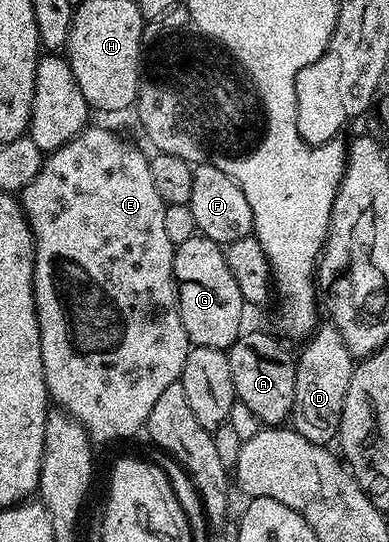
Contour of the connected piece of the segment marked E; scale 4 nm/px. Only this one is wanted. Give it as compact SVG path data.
M89 126L58 150L47 153L44 165L38 170L36 177L18 193L24 216L32 227L32 241L36 244L34 302L42 338L42 370L46 378L48 395L51 403L73 416L88 431L89 440L97 445L104 444L107 440L124 440L147 425L154 401L165 392L166 386L179 381L182 366L186 366L190 347L186 326L182 326L180 317L180 295L176 289L172 265L176 249L170 242L170 237L166 235L165 203L162 194L158 194L157 188L154 187L154 178L150 174L148 162L149 157L144 156L142 149L135 148L118 133L111 132L108 128Z

